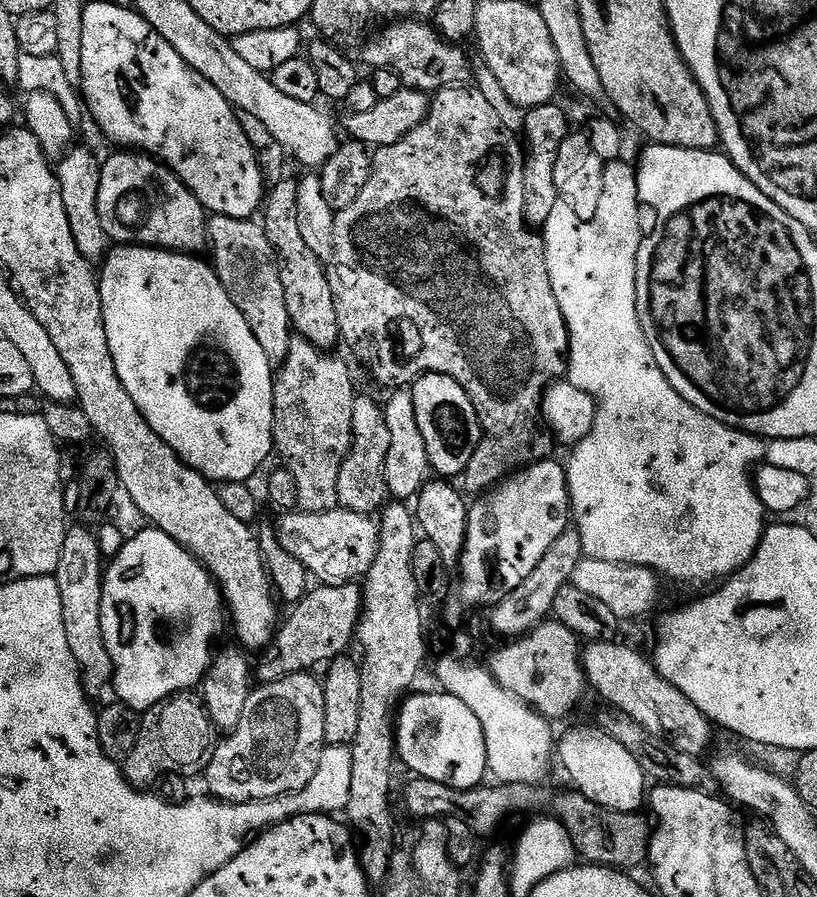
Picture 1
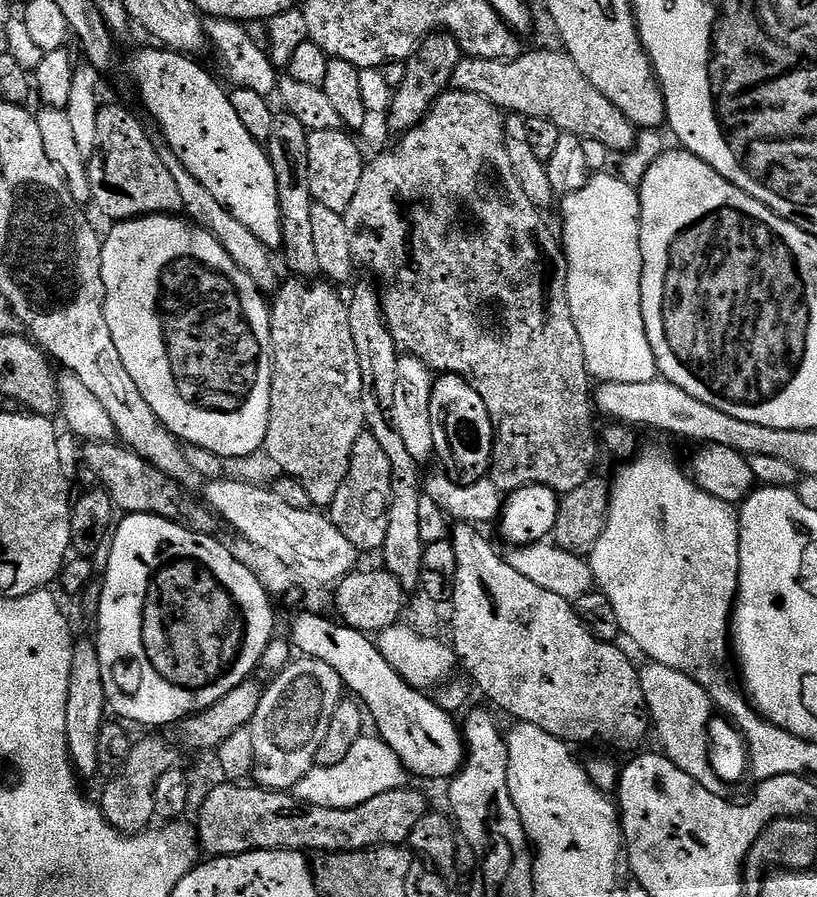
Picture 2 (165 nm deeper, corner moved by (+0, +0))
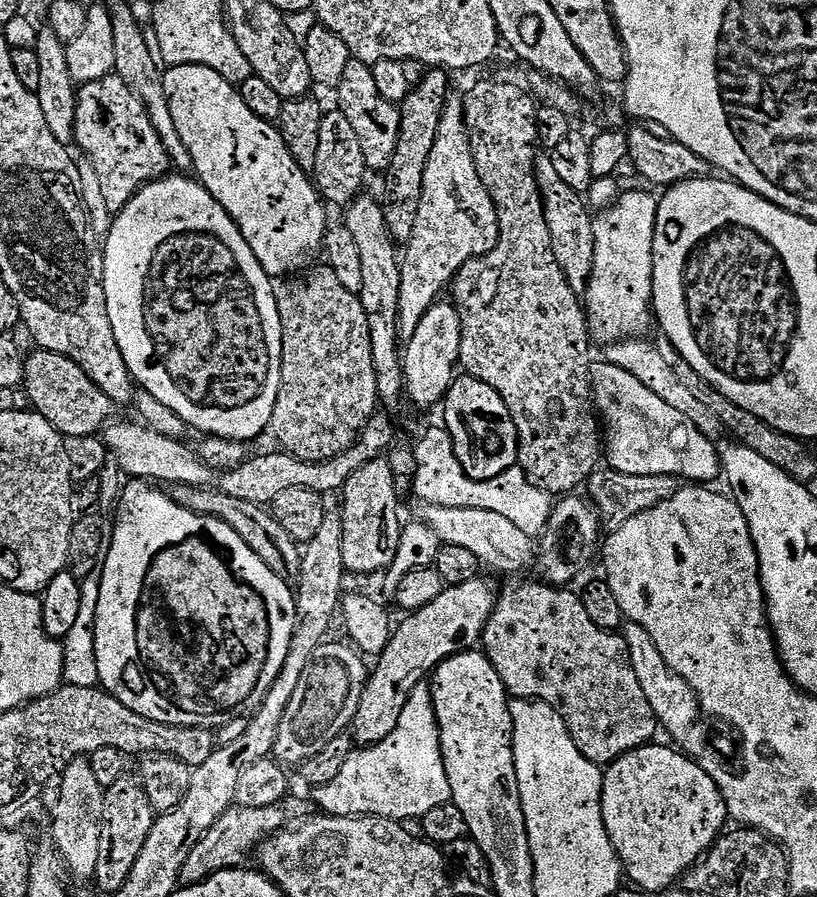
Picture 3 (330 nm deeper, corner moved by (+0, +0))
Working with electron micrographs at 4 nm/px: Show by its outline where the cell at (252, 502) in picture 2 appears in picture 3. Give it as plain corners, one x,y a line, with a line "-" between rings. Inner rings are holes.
135,422
136,424
116,423
109,423
103,429
102,441
111,459
121,468
125,477
149,482
165,480
165,485
168,486
185,484
191,488
202,488
213,483
213,469
201,460
199,451
195,447
187,448
184,440
163,437
140,422

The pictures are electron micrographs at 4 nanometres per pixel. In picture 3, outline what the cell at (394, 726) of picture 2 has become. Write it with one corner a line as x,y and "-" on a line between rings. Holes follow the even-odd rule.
132,478
132,479
129,479
129,480
128,480
128,481
127,481
127,483
125,483
125,484
124,484
124,485
123,485
123,491
122,491
122,492
121,492
121,494
120,494
120,496
119,496
119,501
118,501
118,507
117,507
117,508
116,508
116,509
115,509
115,512
116,512
116,511
117,511
117,512
116,512
116,516
115,516
115,515
114,515
114,523
113,523
113,529
112,529
112,545
111,545
111,546
110,546
110,550
109,550
109,551
108,551
108,557
106,557
106,559
105,559
105,560
104,560
104,567
103,567
103,572
102,572
102,574
101,574
101,592
100,592
100,593
99,593
99,594
98,594
98,606
97,606
97,616
96,616
96,656
97,656
97,668
98,668
98,674
99,674
99,675
100,675
100,678
99,678
99,683
98,683
98,684
99,684
99,687
101,687
101,688
103,688
103,689
104,689
104,691
105,691
105,692
108,692
108,693
109,693
109,694
111,694
111,696
116,696
116,697
117,697
117,698
118,698
118,702
122,702
122,706
126,706
126,707
127,707
127,708
129,708
129,709
130,709
130,710
134,710
134,714
142,714
142,715
143,715
143,716
145,716
145,717
146,717
146,718
150,718
150,719
151,719
151,720
153,720
153,721
154,721
154,722
166,722
166,723
167,723
167,724
177,724
177,725
178,725
178,726
190,726
190,727
191,727
191,728
210,728
210,729
215,729
215,728
216,728
216,727
217,727
217,724
218,724
218,720
215,720
215,716
224,716
224,715
225,715
225,716
224,716
224,717
227,717
227,716
228,716
228,715
229,715
229,714
232,714
232,713
228,713
228,714
227,714
227,712
232,712
232,711
234,711
234,710
235,710
235,708
240,708
240,707
242,707
242,706
243,706
243,704
244,704
244,703
246,703
246,702
247,702
247,700
248,700
248,699
250,699
250,698
251,698
251,696
256,696
256,698
263,698
263,697
264,697
264,696
265,696
265,695
266,695
266,694
267,694
267,692
268,692
268,691
269,691
269,690
270,690
270,688
271,688
271,684
272,684
272,681
273,681
273,677
275,677
275,676
277,676
277,675
278,675
278,674
279,674
279,671
280,671
280,670
282,670
282,668
283,668
283,663
284,663
284,662
286,662
286,656
287,656
287,651
288,651
288,650
290,650
290,642
291,642
291,639
292,639
292,637
293,637
293,636
294,636
294,630
295,630
295,622
296,622
296,598
295,598
295,595
294,595
294,592
293,592
293,589
292,589
292,588
291,588
291,587
290,587
290,584
289,584
289,581
287,581
287,580
283,580
283,578
282,578
282,577
280,577
280,576
279,576
279,575
278,575
278,574
274,574
274,570
270,570
270,566
266,566
266,562
262,562
262,558
258,558
258,554
254,554
254,550
250,550
250,546
246,546
246,542
245,542
245,541
244,541
244,539
243,539
243,538
242,538
242,537
240,537
240,536
239,536
239,534
237,534
237,533
236,533
236,532
235,532
235,531
234,531
234,529
233,529
233,527
231,527
231,526
228,526
228,525
227,525
227,524
226,524
226,522
222,522
222,521
221,521
221,520
219,520
219,519
218,519
218,518
214,518
214,517
213,517
213,516
203,516
203,515
202,515
202,514
194,514
194,513
193,513
193,512
191,512
191,511
190,511
190,510
186,510
186,509
185,509
185,508
183,508
183,507
182,507
182,506
178,506
178,505
177,505
177,504
176,504
176,503
174,503
174,501
173,501
173,500
172,500
172,497
171,497
171,495
169,495
169,493
168,493
168,492
167,492
167,491
164,491
164,492
159,492
159,490
158,490
158,489
156,489
156,488
159,488
159,487
156,487
156,486
153,486
153,485
152,485
152,484
151,484
151,483
149,483
149,481
146,481
146,480
138,480
138,479
135,479
135,478

